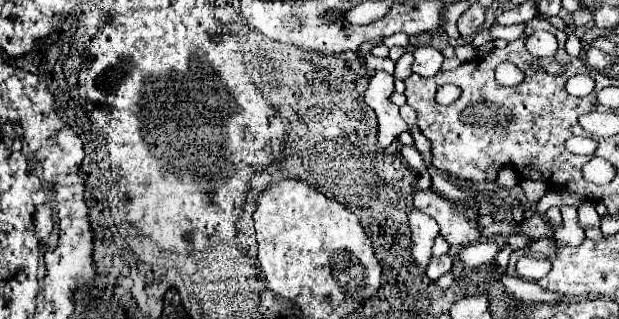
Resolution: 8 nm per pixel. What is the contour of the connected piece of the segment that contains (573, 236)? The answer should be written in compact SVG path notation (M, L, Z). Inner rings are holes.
M562 206L560 208L562 218L562 226L558 226L554 230L554 240L564 244L564 246L580 246L586 236L584 230L578 226L578 216L576 216L576 208L574 206Z

